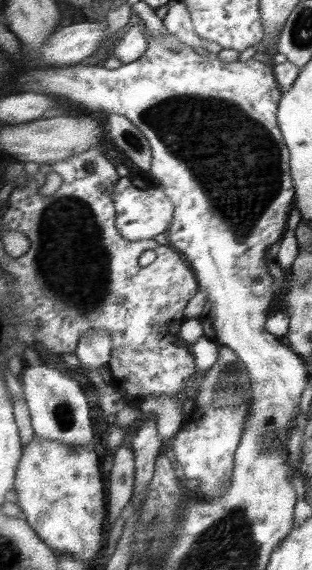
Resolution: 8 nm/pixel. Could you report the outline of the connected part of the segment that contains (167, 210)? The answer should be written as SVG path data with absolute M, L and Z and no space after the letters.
M129 175L121 177L115 185L107 187L105 193L111 194L115 208L115 228L125 240L138 241L154 239L163 234L173 220L174 206L165 195L163 188L148 187Z

